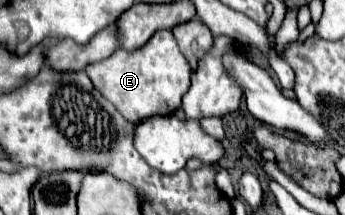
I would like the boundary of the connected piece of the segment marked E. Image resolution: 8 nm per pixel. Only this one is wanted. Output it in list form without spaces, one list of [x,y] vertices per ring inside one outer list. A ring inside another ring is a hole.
[[[156,31],[152,39],[140,49],[117,49],[104,61],[90,63],[86,69],[94,87],[112,101],[118,111],[132,123],[144,121],[154,115],[172,115],[182,107],[182,95],[190,87],[192,67],[180,53],[172,31]]]

